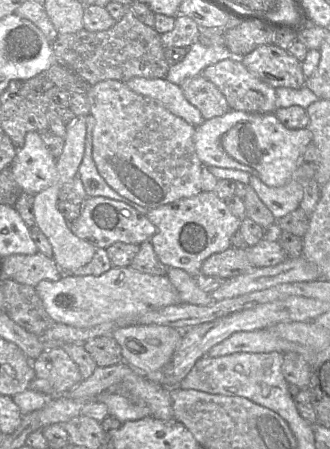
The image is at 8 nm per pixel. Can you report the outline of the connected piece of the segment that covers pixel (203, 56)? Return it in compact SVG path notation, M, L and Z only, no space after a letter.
M196 41L188 48L181 62L170 66L166 79L180 85L185 79L202 74L202 71L211 65L235 58L236 56L225 45L205 46Z

